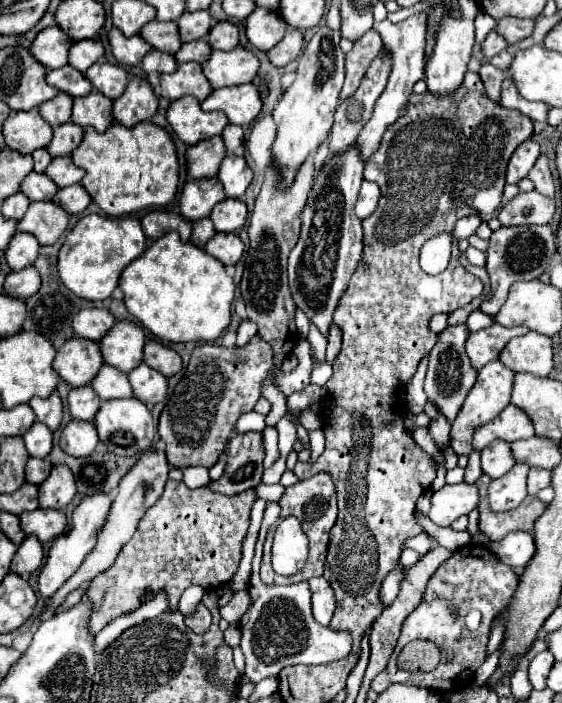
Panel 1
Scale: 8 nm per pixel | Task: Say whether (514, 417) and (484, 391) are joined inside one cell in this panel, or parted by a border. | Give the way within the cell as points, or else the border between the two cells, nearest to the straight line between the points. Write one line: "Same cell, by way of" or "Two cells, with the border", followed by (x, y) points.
Two cells, with the border (474, 450), (472, 438), (475, 429), (492, 421), (510, 404)

